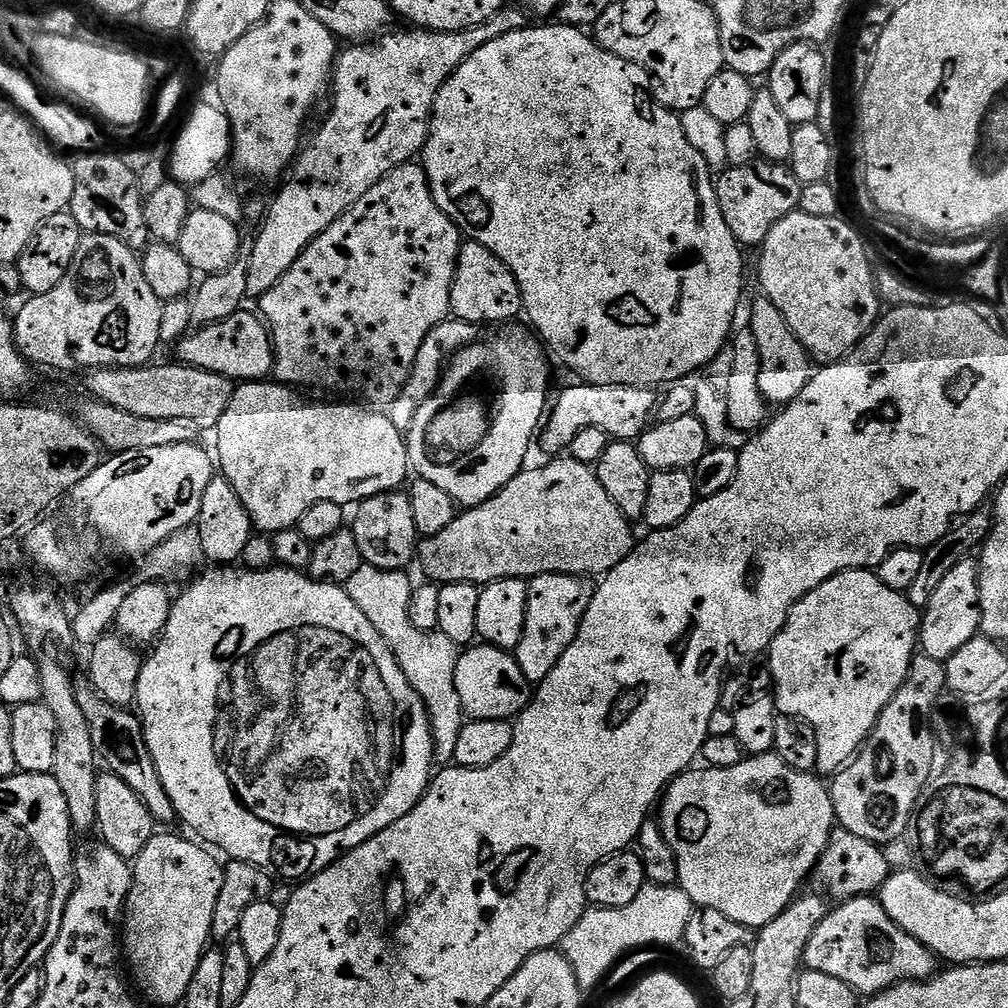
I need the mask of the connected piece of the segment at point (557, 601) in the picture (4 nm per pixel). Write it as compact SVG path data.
M543 572L540 576L533 576L528 580L528 601L526 602L526 622L524 633L514 650L516 661L520 663L520 669L529 685L538 686L550 674L550 670L566 654L566 650L574 642L574 638L580 629L582 618L586 614L588 604L594 595L593 585L587 584L587 579L573 576L564 572Z

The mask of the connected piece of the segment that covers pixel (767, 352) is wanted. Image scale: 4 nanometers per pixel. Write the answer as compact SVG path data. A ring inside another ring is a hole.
M760 294L757 297L752 304L750 330L754 334L760 359L758 384L769 405L785 406L798 398L802 390L806 390L806 384L810 382L814 371L814 361L802 342L798 342L794 330L790 330L786 318L782 318L782 310L778 310L778 306L774 306L774 302L770 302L767 296Z

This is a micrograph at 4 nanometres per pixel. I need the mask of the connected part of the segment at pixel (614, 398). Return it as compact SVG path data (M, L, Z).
M576 382L573 388L568 388L560 397L555 397L552 412L558 419L564 420L564 428L560 424L545 423L542 436L548 440L561 440L564 446L571 446L574 438L587 428L606 430L610 438L639 441L640 435L653 423L654 413L658 408L658 396L648 386L635 384L586 384Z

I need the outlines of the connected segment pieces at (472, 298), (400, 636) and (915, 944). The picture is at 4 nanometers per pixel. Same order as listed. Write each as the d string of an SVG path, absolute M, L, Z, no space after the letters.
M468 242L460 249L460 258L456 266L456 276L452 279L452 310L451 315L458 320L465 320L477 326L484 324L496 324L492 326L504 326L517 315L521 315L520 287L514 278L514 274L501 260L490 250L475 242Z
M361 563L359 570L348 580L346 591L354 606L370 618L370 626L382 634L402 674L406 674L410 686L414 686L422 698L432 727L434 760L437 765L444 766L454 761L454 746L458 746L458 734L466 723L464 707L458 698L458 686L454 686L456 659L460 657L461 649L457 641L451 640L446 633L439 630L423 632L412 621L412 580L408 574L401 569L384 570L373 564Z
M865 894L845 899L841 904L844 905L833 907L824 921L816 925L804 951L804 964L808 968L842 978L842 982L864 998L878 996L894 984L923 980L937 971L938 957L918 938L898 927L879 899Z

